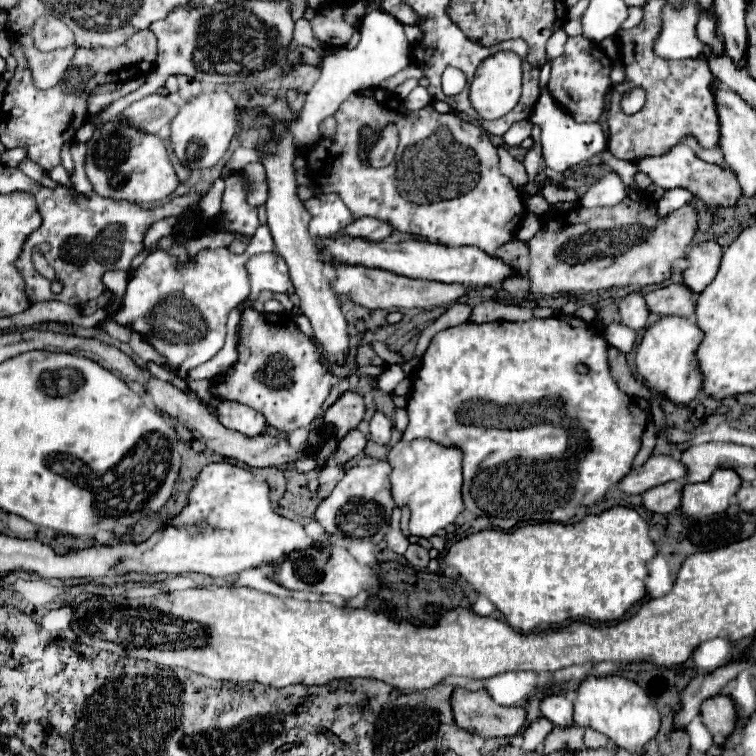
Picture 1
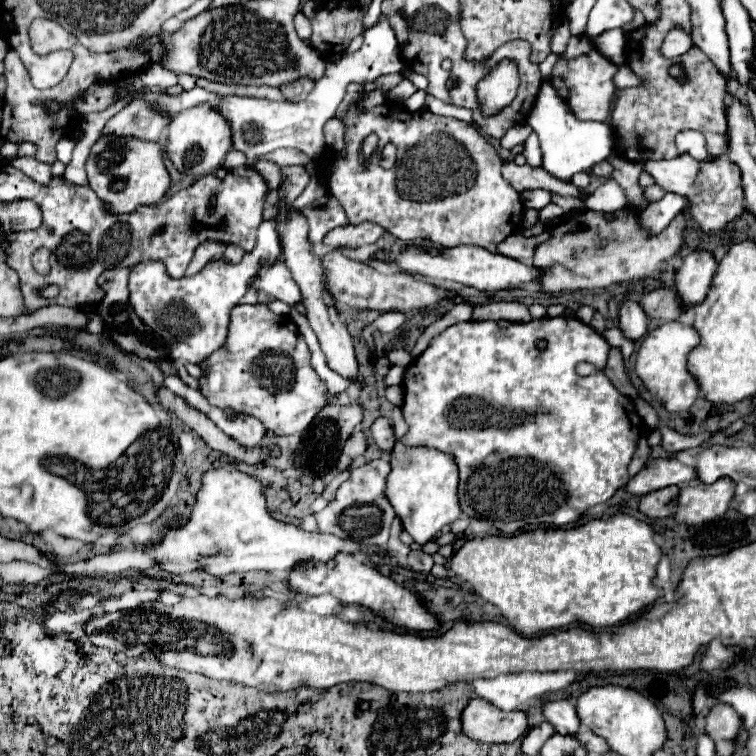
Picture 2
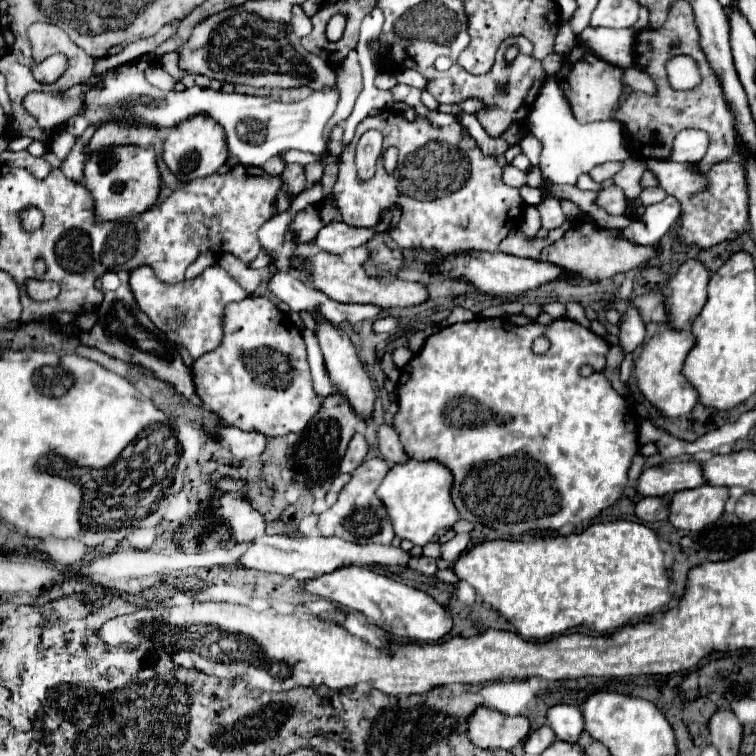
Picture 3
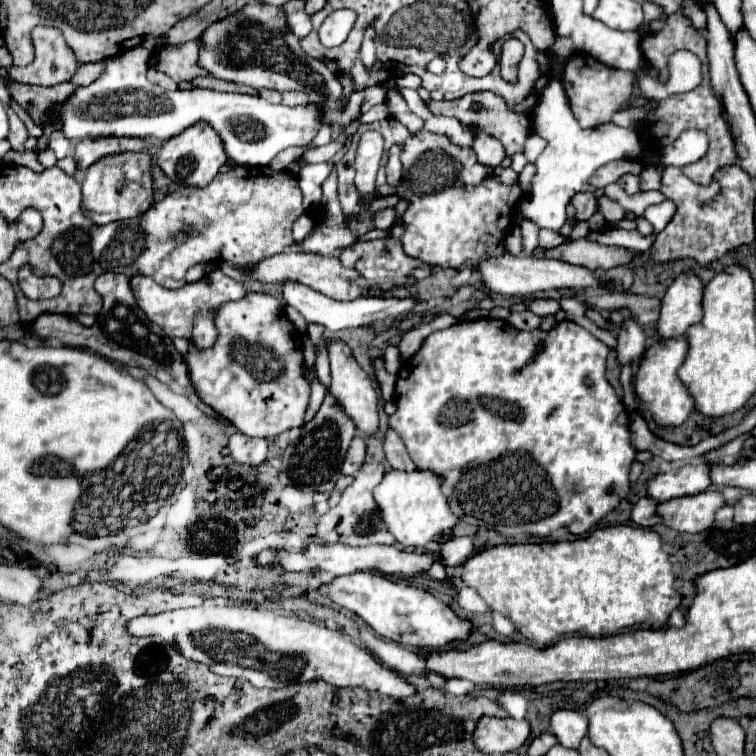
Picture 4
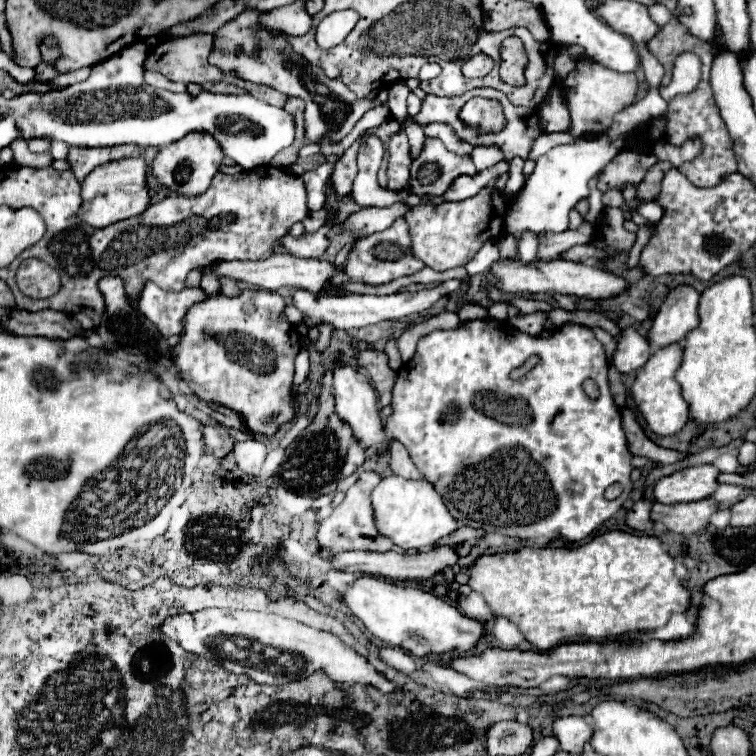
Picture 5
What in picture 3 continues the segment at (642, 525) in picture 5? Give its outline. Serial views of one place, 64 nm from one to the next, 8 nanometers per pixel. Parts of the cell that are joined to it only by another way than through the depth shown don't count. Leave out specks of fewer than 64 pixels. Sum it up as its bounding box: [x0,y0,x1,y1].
[634,496,670,522]

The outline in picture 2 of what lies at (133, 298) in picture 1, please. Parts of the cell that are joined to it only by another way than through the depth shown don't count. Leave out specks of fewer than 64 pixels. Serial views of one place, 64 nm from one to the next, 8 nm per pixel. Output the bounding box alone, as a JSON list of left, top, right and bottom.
[128,220,282,364]

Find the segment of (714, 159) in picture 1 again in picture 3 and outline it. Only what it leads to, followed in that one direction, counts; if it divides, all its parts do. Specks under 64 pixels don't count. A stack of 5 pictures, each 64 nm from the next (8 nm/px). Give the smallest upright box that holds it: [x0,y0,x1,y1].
[668,130,709,162]

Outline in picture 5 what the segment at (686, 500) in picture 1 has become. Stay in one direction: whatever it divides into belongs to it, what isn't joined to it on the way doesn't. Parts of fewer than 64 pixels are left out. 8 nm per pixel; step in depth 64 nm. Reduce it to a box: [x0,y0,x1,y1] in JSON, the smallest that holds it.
[650,498,718,534]

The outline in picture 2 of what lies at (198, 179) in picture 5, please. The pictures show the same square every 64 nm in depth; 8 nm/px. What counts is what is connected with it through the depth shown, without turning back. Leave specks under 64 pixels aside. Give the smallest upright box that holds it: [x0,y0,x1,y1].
[166,106,230,176]

